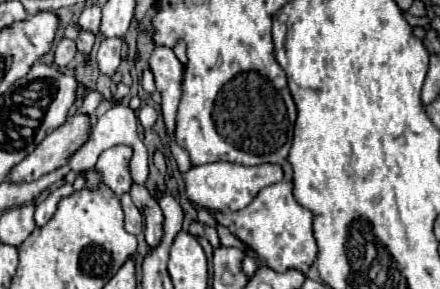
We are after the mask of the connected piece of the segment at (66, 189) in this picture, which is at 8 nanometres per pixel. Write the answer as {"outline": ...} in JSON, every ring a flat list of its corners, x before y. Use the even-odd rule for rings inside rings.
{"outline":[[64,184,60,186,58,190,54,190,46,200,42,200,40,204,36,204,36,214,34,214,34,220,36,220,36,226,44,226,56,212,56,206,60,202,60,198,64,196,70,196,72,194,72,184]]}

